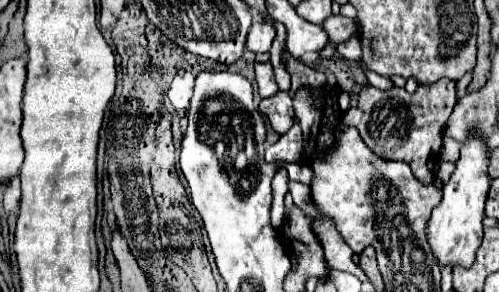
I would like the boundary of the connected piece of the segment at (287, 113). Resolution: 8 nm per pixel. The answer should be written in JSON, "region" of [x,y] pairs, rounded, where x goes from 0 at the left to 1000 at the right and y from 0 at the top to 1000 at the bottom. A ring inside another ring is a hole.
{"region":[[[555,315],[551,329],[523,342],[519,377],[535,397],[555,459],[571,459],[587,432],[587,363],[579,315]]]}

